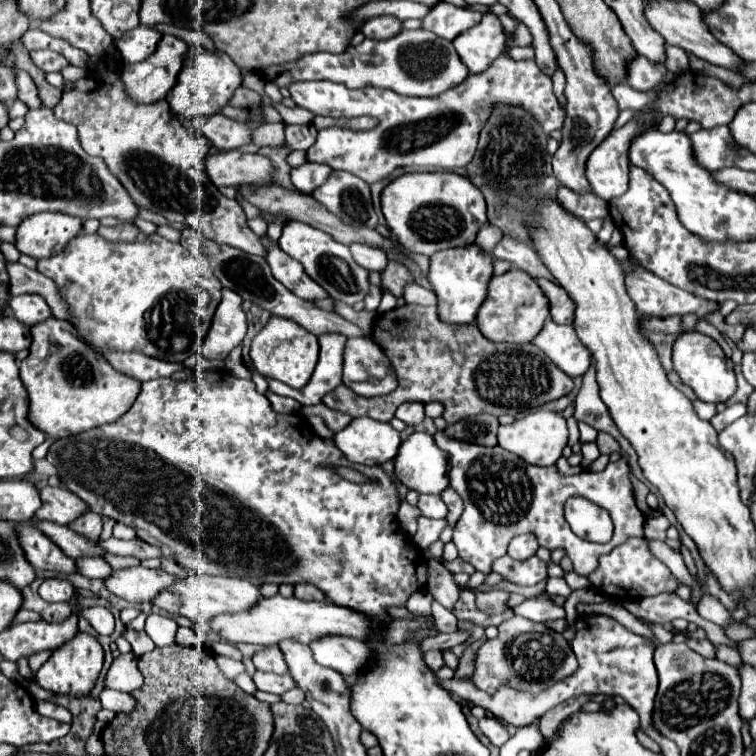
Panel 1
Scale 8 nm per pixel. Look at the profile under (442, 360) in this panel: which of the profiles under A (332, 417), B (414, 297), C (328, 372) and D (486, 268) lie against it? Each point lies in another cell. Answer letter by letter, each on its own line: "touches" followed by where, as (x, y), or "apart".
A: touches (337, 411)
B: touches (420, 304)
C: touches (330, 392)
D: touches (450, 322)

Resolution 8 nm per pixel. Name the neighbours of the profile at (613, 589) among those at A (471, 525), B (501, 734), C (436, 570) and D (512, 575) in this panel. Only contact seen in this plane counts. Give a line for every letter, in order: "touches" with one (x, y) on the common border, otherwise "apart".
A: touches (610, 551)
B: apart
C: apart
D: apart

